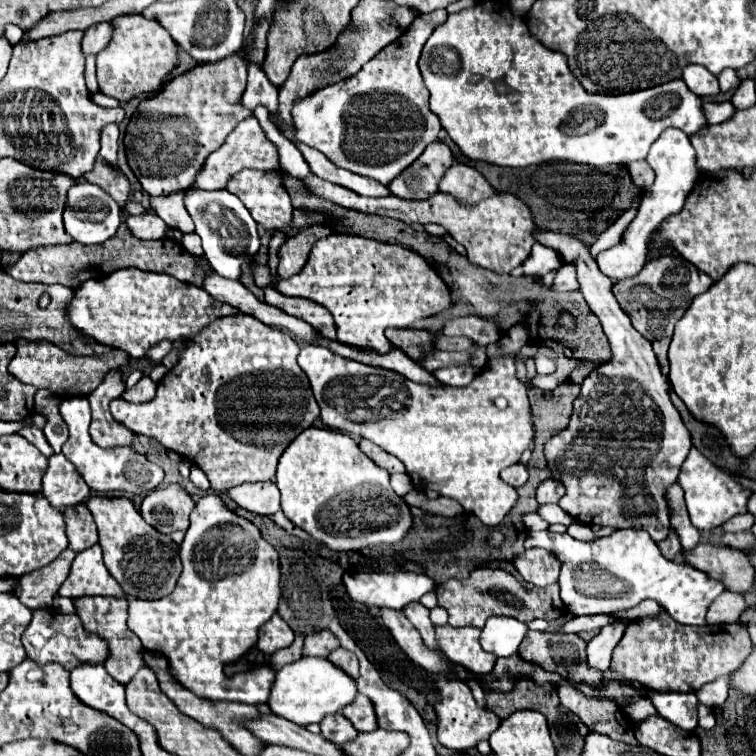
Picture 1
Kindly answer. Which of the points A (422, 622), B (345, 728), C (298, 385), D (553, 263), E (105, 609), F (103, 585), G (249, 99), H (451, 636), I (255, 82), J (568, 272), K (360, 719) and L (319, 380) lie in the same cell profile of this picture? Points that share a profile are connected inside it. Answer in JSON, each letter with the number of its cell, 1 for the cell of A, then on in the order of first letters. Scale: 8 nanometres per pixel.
{"A":1,"B":2,"C":3,"D":4,"E":5,"F":6,"G":7,"H":8,"I":7,"J":9,"K":10,"L":11}

